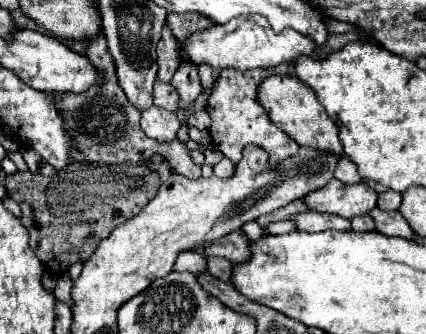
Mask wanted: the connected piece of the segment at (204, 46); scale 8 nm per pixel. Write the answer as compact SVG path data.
M243 16L229 20L221 26L211 26L203 32L195 32L183 46L183 58L193 64L211 64L215 70L223 68L271 68L281 62L291 62L301 54L317 56L315 42L307 42L303 34L297 34L295 30L283 30L275 34L275 30L269 26L269 22L263 16Z

